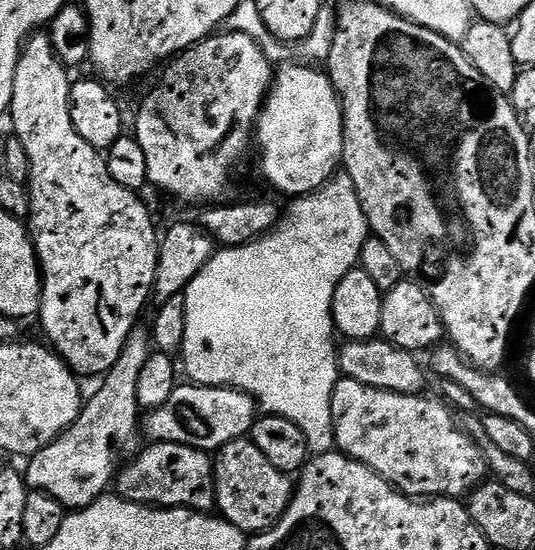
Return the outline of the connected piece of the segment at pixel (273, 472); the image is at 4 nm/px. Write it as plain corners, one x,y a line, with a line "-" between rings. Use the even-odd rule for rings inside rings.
249,438
234,440
214,453
215,508
222,519
245,534
258,534
269,530
283,514
293,495
293,480
284,474
257,450

